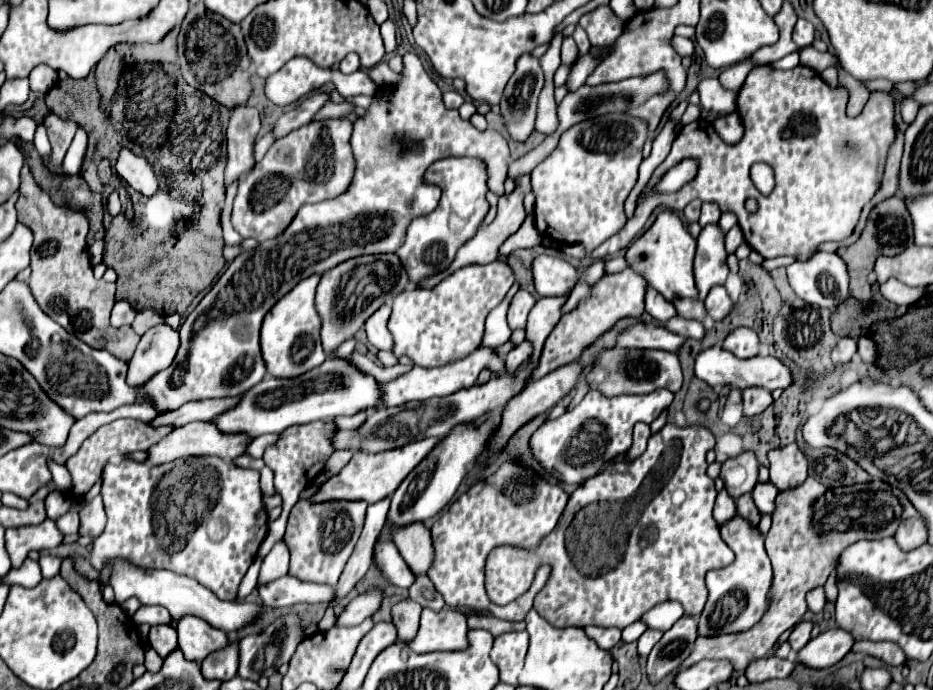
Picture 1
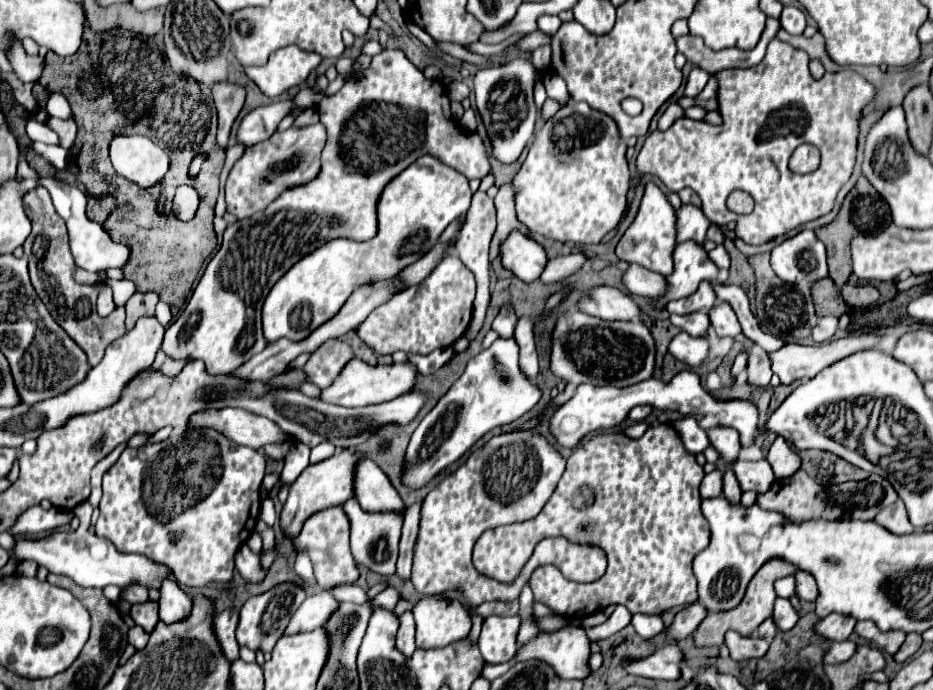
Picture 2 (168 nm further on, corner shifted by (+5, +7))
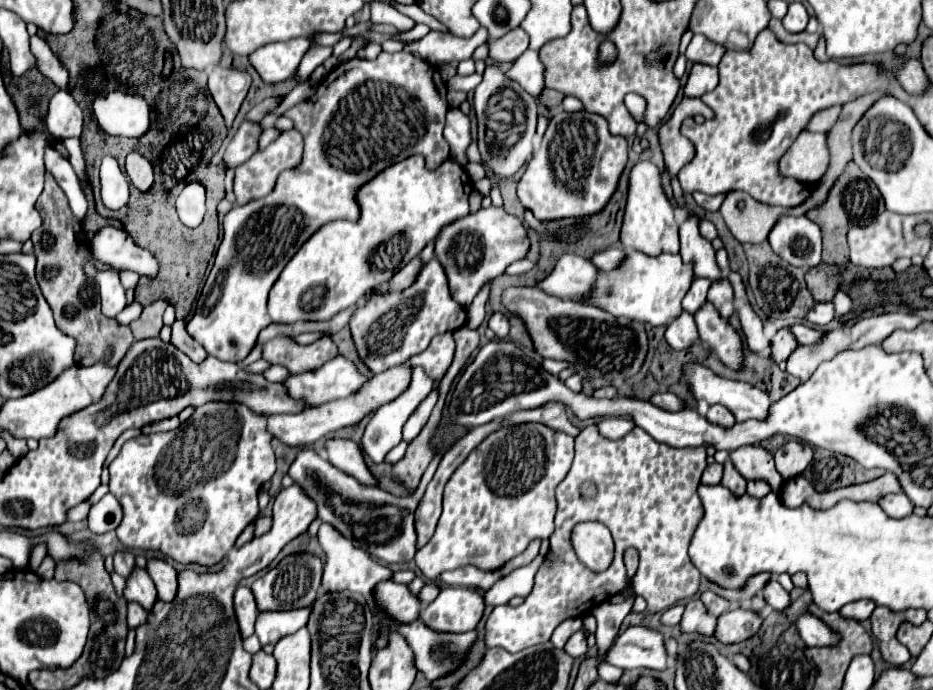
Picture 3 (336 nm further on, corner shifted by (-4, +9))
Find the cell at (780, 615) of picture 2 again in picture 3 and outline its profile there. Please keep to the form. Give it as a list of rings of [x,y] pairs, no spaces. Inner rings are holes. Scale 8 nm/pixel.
[[[772,578],[772,580],[768,582],[768,586],[764,588],[764,598],[766,598],[766,602],[768,602],[774,610],[778,610],[778,612],[784,612],[784,610],[790,606],[790,594],[778,584],[776,578]]]

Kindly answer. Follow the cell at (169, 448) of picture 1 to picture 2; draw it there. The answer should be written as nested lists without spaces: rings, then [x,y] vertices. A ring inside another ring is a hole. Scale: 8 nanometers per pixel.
[[[235,408],[211,410],[211,414],[195,414],[187,428],[191,426],[215,426],[215,430],[227,434],[227,438],[231,438],[235,444],[255,450],[265,444],[283,444],[289,438],[289,434],[269,418]]]

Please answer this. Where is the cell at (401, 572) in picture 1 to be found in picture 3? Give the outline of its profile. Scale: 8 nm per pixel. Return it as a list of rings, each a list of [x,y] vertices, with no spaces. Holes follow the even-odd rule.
[[[302,448],[294,464],[290,466],[290,476],[296,484],[304,488],[308,496],[312,496],[318,504],[318,516],[322,522],[338,528],[356,548],[368,552],[372,558],[378,558],[386,564],[404,564],[410,562],[416,554],[416,532],[414,532],[414,510],[418,508],[424,490],[433,478],[443,454],[433,457],[424,473],[416,494],[406,498],[392,496],[382,488],[366,488],[358,484],[352,476],[334,468],[328,460],[318,456],[312,448]]]

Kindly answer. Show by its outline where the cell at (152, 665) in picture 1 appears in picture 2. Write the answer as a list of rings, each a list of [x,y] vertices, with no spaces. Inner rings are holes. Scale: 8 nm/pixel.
[[[133,626],[133,628],[129,628],[127,640],[129,640],[129,644],[133,644],[137,650],[139,650],[141,646],[147,644],[147,638],[149,638],[149,634],[147,634],[141,626]]]

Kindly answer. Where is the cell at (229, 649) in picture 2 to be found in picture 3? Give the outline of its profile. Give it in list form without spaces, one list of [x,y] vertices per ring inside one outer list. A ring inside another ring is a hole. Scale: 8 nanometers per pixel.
[[[238,586],[236,594],[234,594],[234,612],[236,612],[236,620],[238,620],[238,626],[240,626],[242,638],[252,636],[258,610],[256,610],[256,602],[254,602],[250,588]]]

